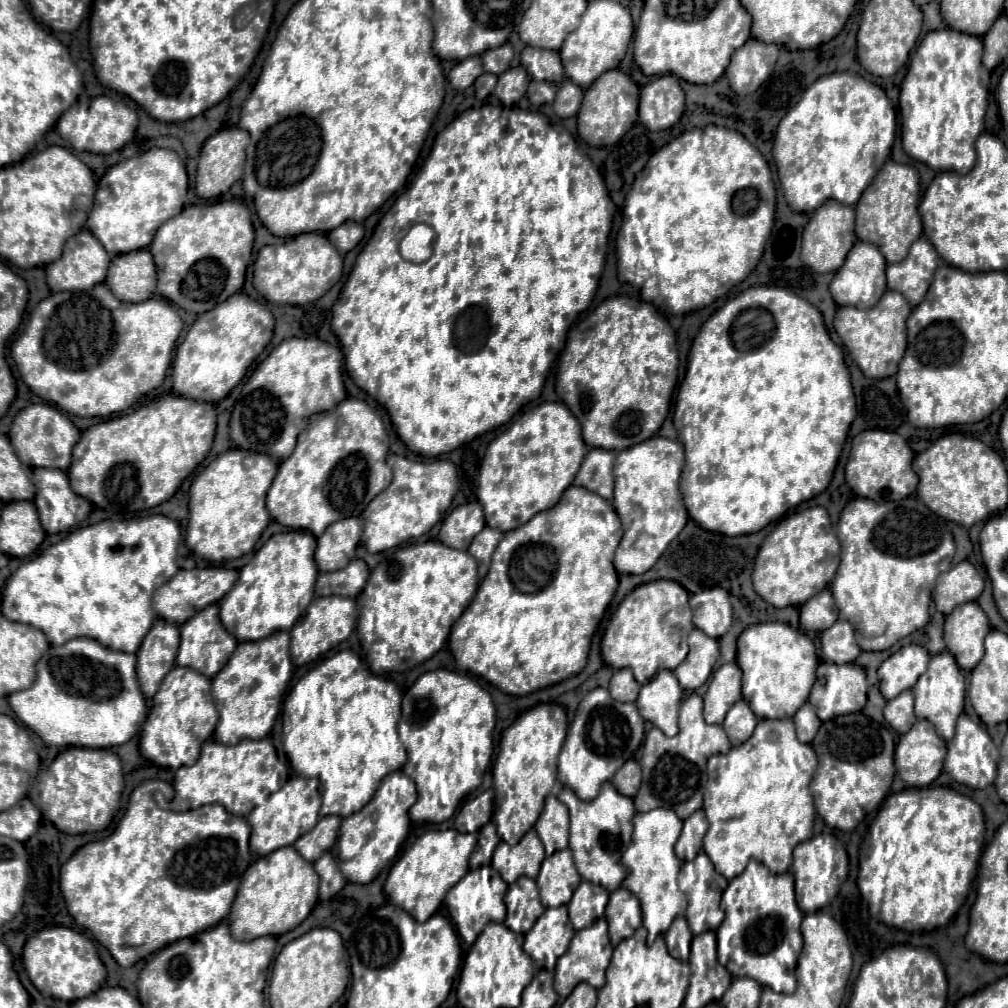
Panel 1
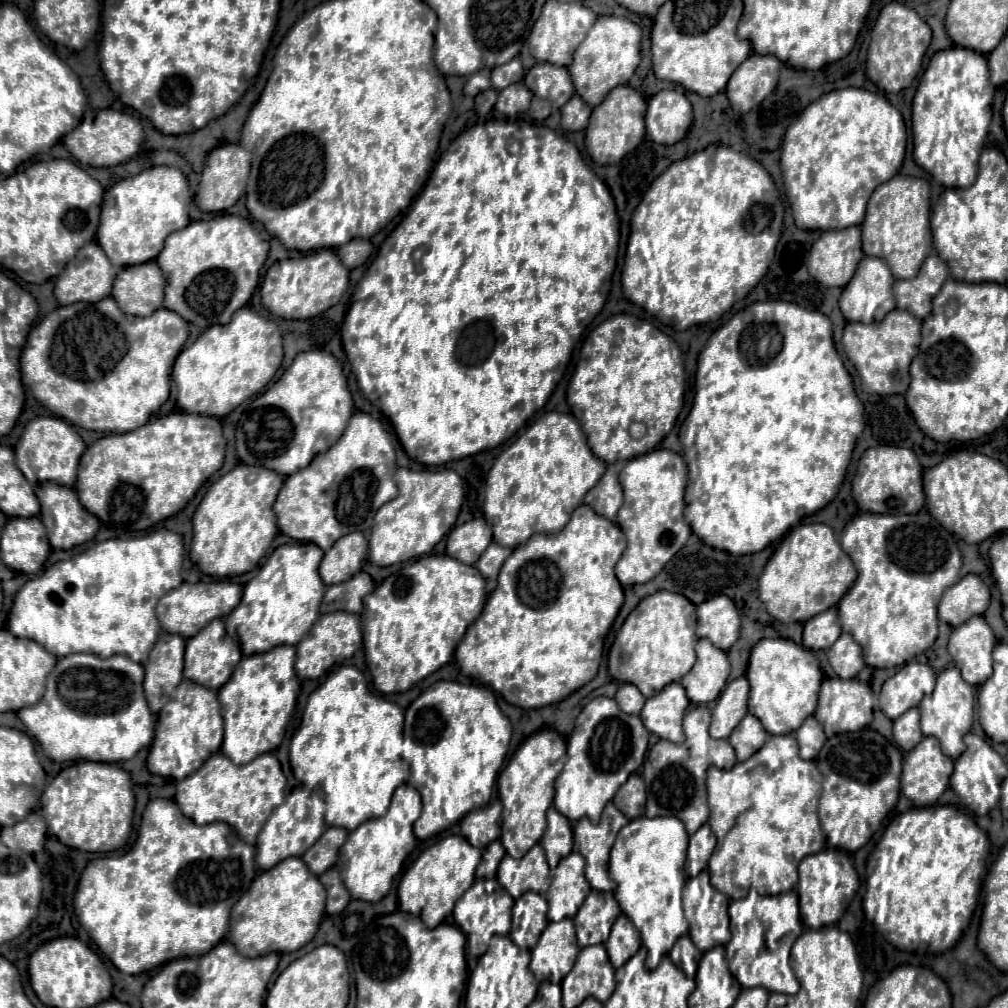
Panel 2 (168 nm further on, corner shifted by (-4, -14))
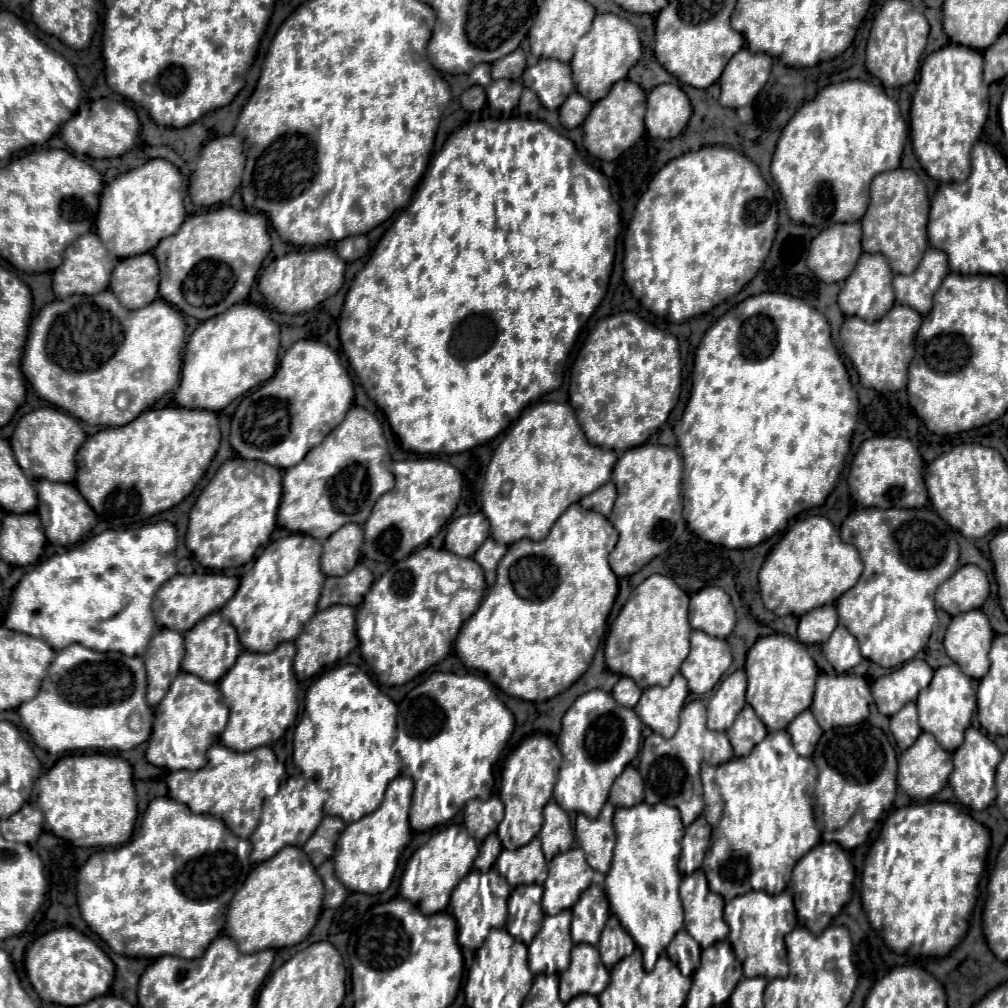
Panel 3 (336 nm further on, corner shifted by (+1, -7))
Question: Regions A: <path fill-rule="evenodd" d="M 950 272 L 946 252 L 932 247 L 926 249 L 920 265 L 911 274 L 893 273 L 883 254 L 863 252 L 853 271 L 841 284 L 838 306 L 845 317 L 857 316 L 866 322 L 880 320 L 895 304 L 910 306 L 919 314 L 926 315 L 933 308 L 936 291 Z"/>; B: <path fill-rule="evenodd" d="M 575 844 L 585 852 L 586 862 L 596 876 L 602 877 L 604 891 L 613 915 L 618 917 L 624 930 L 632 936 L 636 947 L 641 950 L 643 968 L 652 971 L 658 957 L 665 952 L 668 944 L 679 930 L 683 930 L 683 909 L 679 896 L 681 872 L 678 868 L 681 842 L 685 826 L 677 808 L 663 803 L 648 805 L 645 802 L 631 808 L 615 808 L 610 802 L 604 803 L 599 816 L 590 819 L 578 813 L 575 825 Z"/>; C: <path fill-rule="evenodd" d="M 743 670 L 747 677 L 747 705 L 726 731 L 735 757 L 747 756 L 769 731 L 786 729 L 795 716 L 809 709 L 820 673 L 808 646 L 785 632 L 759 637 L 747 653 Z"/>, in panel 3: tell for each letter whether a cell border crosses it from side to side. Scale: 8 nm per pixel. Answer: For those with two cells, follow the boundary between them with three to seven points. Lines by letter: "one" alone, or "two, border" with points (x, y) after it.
A: two, border (895, 273), (891, 281), (895, 303)
B: two, border (615, 808), (612, 814), (615, 843), (609, 868), (601, 876)
C: two, border (747, 705), (753, 709), (761, 722), (769, 730)

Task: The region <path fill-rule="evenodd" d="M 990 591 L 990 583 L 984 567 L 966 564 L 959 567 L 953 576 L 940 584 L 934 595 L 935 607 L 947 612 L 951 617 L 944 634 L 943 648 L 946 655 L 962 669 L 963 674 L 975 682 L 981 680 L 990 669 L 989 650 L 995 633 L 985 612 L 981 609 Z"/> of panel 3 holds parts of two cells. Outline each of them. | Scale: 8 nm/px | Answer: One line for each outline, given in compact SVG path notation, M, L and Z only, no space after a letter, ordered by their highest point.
M966 564L938 586L934 595L935 607L954 617L970 610L981 609L990 591L984 567Z
M982 609L951 617L944 634L944 649L963 674L977 682L990 669L989 650L995 633Z

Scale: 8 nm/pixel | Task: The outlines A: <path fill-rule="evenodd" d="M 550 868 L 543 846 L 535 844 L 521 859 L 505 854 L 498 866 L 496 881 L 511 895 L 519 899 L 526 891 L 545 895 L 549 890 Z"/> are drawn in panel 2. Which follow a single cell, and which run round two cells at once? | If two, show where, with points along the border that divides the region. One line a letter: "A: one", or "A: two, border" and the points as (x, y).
A: one

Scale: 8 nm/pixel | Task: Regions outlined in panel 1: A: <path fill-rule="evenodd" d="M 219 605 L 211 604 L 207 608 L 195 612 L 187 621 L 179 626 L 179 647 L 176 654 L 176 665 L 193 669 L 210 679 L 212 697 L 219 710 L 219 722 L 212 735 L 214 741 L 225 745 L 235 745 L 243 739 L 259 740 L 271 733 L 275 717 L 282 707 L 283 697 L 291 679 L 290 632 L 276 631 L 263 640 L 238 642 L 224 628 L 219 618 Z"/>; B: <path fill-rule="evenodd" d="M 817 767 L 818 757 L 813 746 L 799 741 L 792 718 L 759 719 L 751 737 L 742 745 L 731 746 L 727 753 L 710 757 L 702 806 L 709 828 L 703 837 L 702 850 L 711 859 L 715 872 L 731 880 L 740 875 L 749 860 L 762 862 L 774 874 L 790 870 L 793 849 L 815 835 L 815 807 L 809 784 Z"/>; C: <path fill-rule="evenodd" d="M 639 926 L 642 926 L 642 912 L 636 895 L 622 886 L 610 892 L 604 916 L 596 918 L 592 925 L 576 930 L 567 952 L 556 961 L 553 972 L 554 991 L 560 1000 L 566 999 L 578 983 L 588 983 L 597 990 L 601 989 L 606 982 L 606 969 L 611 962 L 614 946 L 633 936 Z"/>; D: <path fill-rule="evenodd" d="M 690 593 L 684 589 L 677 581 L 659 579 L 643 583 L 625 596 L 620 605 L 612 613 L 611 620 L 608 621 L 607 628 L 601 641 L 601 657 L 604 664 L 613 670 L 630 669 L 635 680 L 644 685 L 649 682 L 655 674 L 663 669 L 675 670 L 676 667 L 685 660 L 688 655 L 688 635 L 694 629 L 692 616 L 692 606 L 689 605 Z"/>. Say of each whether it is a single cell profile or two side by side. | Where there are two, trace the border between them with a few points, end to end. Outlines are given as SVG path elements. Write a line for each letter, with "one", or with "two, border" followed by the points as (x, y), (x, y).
A: two, border (238, 642), (226, 663), (210, 680)
B: one
C: two, border (604, 915), (608, 937), (613, 946)
D: one

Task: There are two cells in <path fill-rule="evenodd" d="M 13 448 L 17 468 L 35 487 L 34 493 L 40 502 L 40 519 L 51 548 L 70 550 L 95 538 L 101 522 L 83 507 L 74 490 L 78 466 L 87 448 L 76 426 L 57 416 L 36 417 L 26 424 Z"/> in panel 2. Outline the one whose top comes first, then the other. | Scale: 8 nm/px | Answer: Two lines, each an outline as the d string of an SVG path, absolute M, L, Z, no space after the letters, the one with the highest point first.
M57 416L36 417L26 424L22 435L13 447L16 465L25 475L30 485L45 482L74 488L78 474L78 466L83 453L86 451L86 443L79 436L76 426Z
M45 482L36 485L34 493L39 498L40 519L45 526L52 549L70 550L95 538L101 527L101 522L79 502L74 488L63 487L55 482Z

